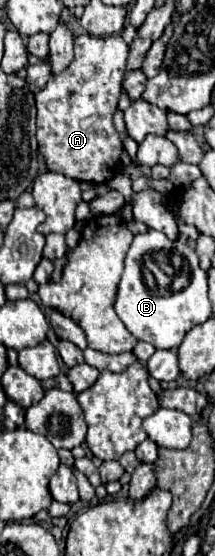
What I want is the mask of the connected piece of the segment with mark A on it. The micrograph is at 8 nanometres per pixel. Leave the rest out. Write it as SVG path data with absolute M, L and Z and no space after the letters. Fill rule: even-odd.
M81 34L75 38L75 58L69 64L69 68L61 74L51 76L47 86L35 94L39 152L45 156L47 168L51 172L59 172L73 180L93 182L93 184L107 184L119 172L121 168L119 158L123 152L123 144L113 126L113 114L117 110L117 102L121 96L127 50L129 46L121 38L121 34L103 36L103 38Z

